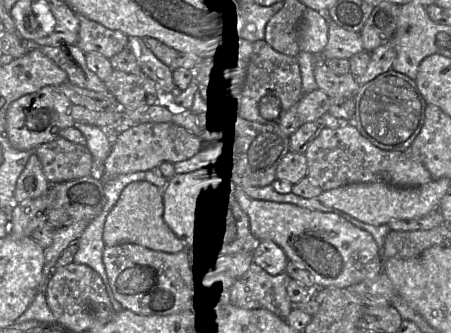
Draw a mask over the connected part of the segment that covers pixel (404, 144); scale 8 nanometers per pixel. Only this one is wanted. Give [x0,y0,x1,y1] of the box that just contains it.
[353,69,427,152]

